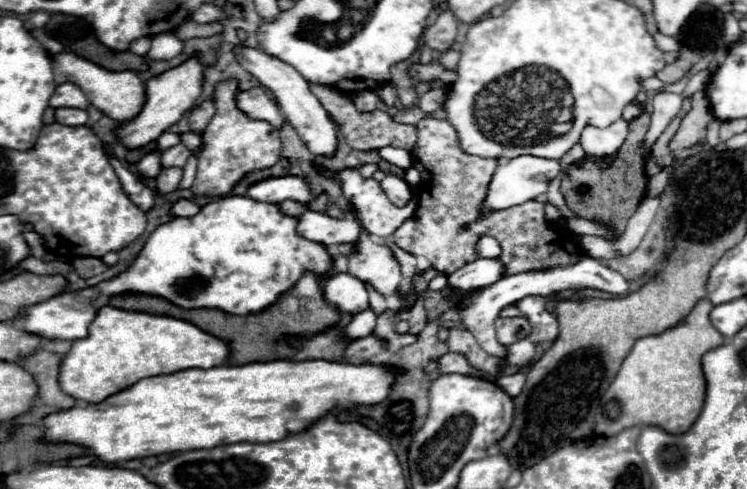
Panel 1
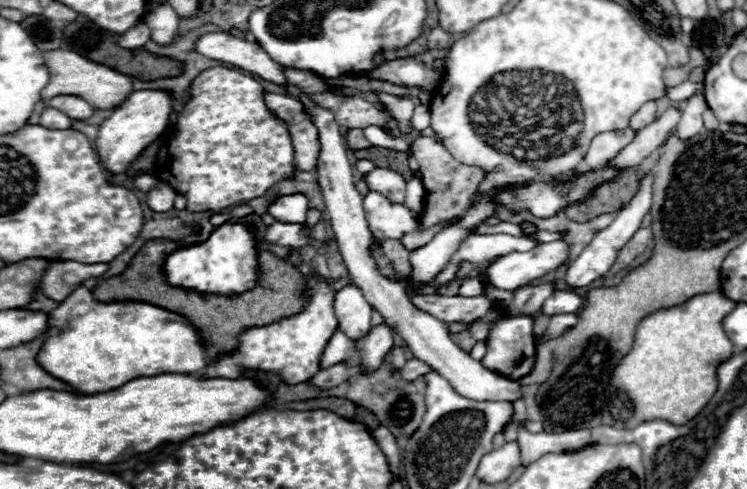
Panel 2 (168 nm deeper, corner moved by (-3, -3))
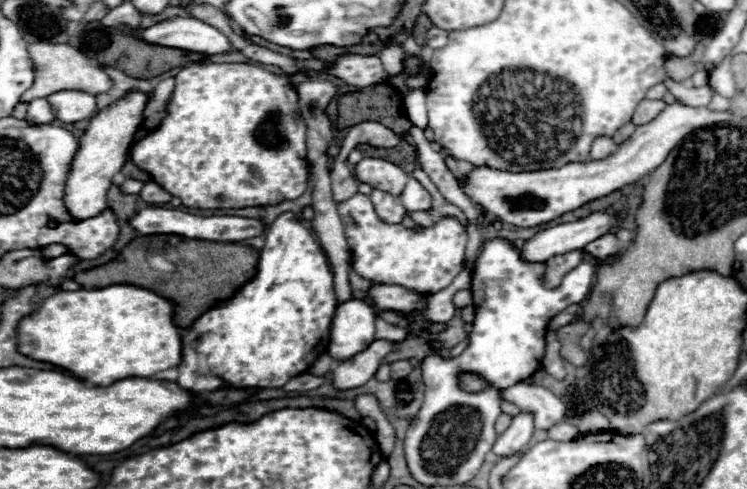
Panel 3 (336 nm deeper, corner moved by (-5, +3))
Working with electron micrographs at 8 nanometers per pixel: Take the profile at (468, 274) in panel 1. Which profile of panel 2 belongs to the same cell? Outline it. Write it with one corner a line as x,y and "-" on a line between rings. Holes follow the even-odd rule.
566,239
538,243
526,253
508,253
492,261
492,265
486,269
488,283
498,289
514,291
564,265
568,255
570,249

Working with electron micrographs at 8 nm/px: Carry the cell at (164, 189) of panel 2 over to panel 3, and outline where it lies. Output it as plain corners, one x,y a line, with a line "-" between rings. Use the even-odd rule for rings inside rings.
148,181
146,185
144,185
144,189
140,191
140,197
142,197
142,201
146,201
148,205
166,205
166,203
170,203
170,199
172,199
172,195
168,193
168,191
164,191
158,183
154,183
154,181

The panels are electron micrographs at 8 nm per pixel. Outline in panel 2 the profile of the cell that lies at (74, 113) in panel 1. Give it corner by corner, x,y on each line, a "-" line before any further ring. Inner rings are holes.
46,107
40,115
40,125
48,127
48,129
68,129
72,125
72,119
68,119
62,111

